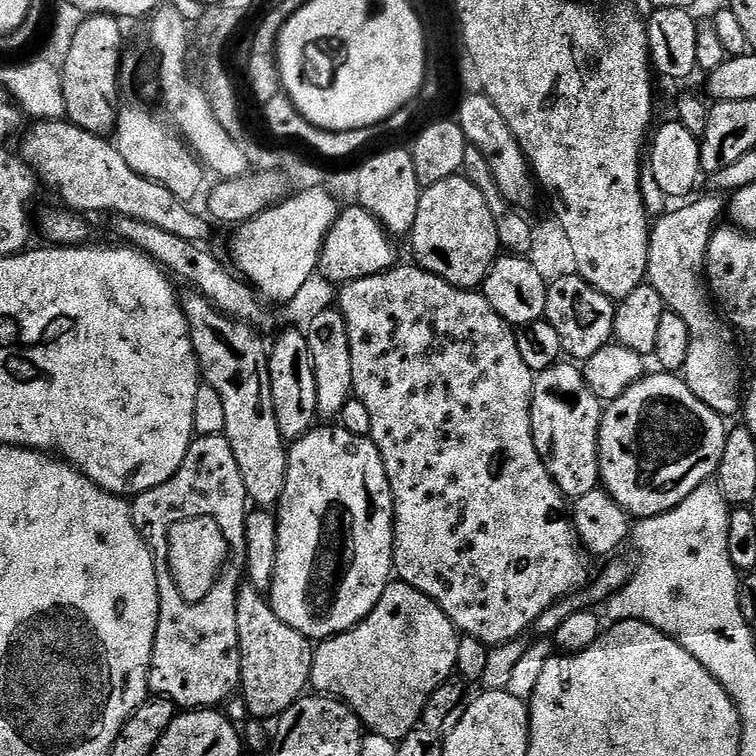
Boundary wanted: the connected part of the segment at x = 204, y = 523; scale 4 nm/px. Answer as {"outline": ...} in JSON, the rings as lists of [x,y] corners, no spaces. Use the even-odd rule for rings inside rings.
{"outline":[[[207,514],[174,523],[167,530],[166,539],[168,542],[166,567],[180,597],[188,604],[197,604],[219,579],[222,570],[220,568],[226,560],[228,548],[230,549],[229,539],[217,520]]]}

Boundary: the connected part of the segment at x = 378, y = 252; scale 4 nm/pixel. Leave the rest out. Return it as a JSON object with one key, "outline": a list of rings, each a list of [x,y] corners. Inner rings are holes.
{"outline":[[[351,206],[339,213],[324,236],[320,247],[318,263],[319,275],[324,275],[335,286],[343,286],[352,280],[361,280],[389,268],[397,267],[396,248],[393,237],[385,230],[380,221],[376,220],[359,206]]]}

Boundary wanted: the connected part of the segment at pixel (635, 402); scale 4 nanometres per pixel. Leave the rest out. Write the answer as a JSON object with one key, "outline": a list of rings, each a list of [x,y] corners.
{"outline":[[[656,370],[653,376],[641,376],[617,400],[611,401],[600,417],[596,454],[603,491],[609,492],[614,502],[618,502],[618,506],[622,506],[622,510],[632,518],[668,512],[690,498],[698,486],[715,477],[729,433],[724,424],[725,417],[710,410],[710,406],[697,398],[679,375],[668,370]]]}

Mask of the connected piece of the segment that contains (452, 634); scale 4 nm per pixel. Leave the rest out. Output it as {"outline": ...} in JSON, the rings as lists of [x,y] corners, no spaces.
{"outline":[[[399,582],[389,583],[388,589],[382,594],[382,598],[378,598],[378,602],[374,606],[372,613],[367,616],[363,622],[350,629],[349,632],[341,632],[338,636],[329,636],[327,640],[317,643],[312,654],[312,678],[311,687],[317,693],[327,694],[333,698],[339,698],[352,709],[360,718],[361,725],[369,733],[385,736],[394,741],[401,741],[404,737],[417,731],[420,723],[420,715],[424,713],[424,707],[429,698],[434,694],[434,690],[440,684],[444,684],[447,680],[453,679],[456,672],[456,659],[458,658],[458,642],[460,636],[458,630],[450,622],[450,618],[440,609],[438,605],[426,594],[422,594],[418,590],[414,590],[409,584]]]}

